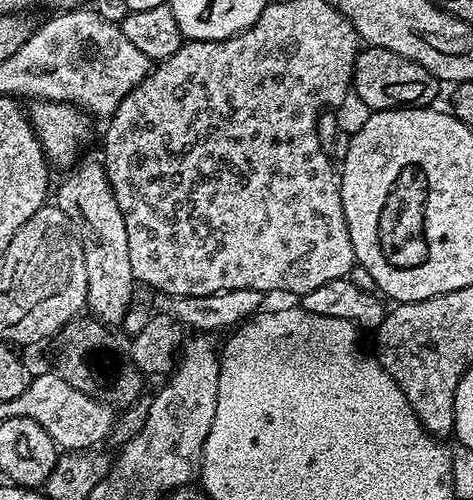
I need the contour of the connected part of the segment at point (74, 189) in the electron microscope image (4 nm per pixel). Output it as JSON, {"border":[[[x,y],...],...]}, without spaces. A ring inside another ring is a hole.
{"border":[[[97,158],[84,159],[65,172],[67,175],[58,187],[56,206],[74,222],[82,242],[84,266],[88,272],[86,307],[89,314],[102,323],[117,325],[125,321],[136,288],[132,260],[128,258],[128,229],[120,205],[116,205],[105,166]]]}

